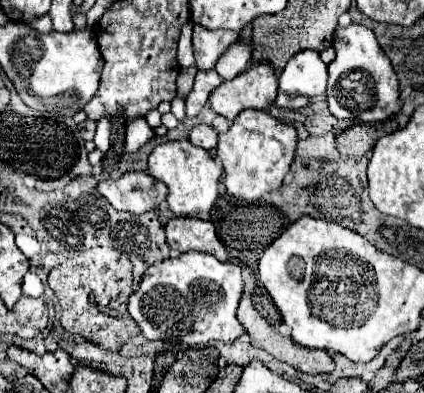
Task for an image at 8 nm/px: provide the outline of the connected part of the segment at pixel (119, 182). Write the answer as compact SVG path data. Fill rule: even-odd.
M128 171L118 179L100 181L98 191L114 209L136 215L156 209L168 195L168 187L144 171Z

